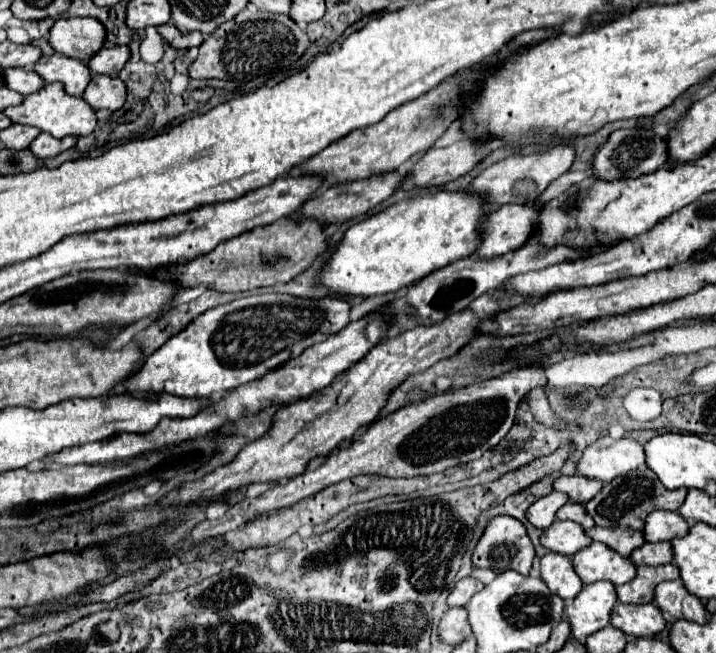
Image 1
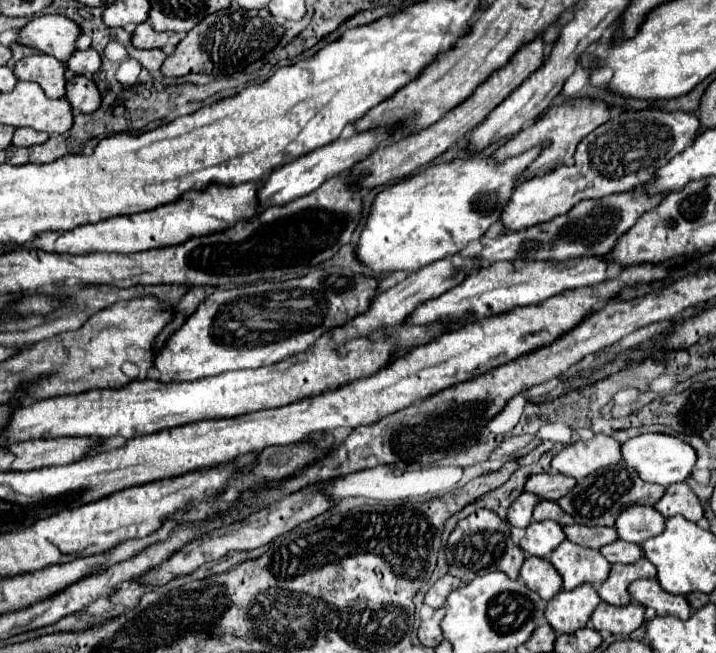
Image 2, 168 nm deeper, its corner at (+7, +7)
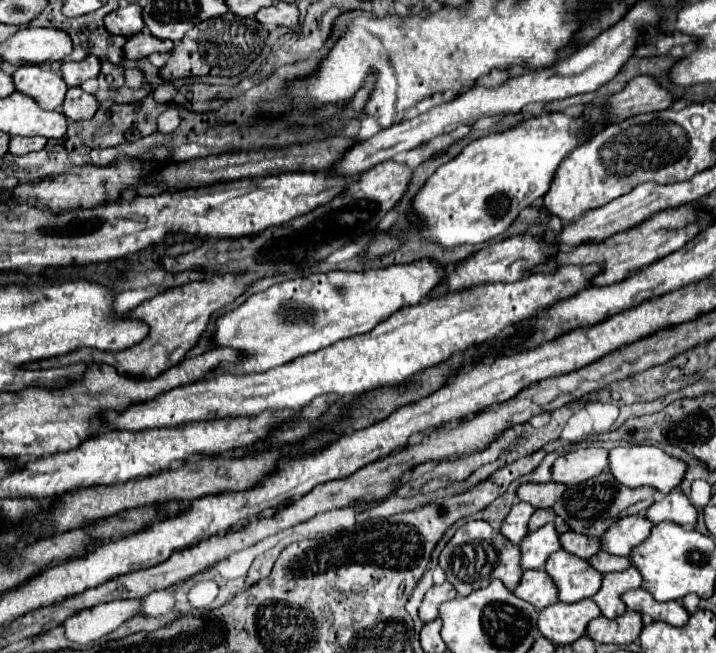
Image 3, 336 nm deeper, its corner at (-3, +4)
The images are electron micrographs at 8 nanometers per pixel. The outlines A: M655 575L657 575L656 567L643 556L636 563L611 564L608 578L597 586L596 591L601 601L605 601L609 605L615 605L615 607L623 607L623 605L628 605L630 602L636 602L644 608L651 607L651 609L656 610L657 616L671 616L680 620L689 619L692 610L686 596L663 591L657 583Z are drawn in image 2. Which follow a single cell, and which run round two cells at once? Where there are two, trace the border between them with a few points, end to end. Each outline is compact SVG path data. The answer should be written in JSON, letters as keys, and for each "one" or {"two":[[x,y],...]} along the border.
{"A":{"two":[[654,578],[637,578],[627,588],[631,601]]}}

